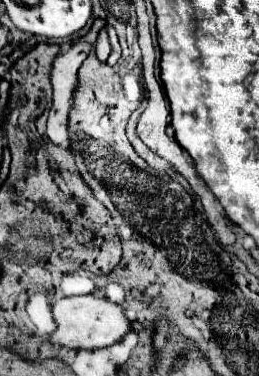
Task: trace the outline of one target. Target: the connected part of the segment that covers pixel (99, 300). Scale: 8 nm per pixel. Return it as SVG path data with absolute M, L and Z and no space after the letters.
M72 296L72 298L62 298L56 300L52 306L54 320L58 328L50 334L50 344L68 348L68 350L96 350L96 348L106 348L114 342L118 342L128 330L130 322L124 316L124 308L120 304L108 302L102 296Z

